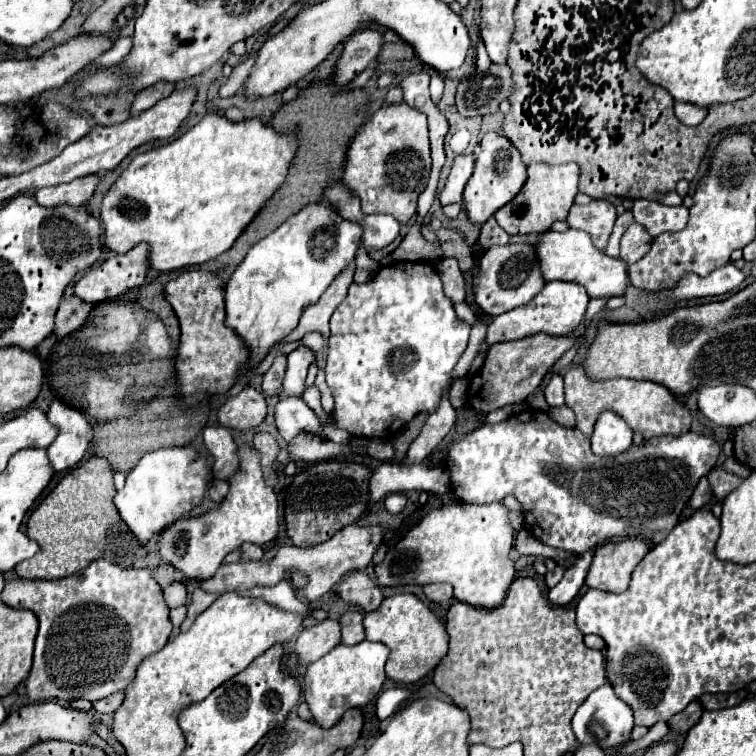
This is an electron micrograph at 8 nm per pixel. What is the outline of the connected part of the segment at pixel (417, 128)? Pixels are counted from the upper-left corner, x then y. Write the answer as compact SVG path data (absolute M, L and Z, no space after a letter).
M392 104L372 114L350 142L342 180L360 198L364 214L390 214L406 224L416 214L416 200L428 182L430 164L426 114L408 104Z

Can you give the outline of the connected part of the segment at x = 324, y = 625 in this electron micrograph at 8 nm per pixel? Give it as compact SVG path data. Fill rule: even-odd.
M326 618L324 622L318 622L310 628L304 628L298 642L294 644L294 656L296 656L294 666L312 664L314 660L318 660L326 652L330 652L336 644L340 644L338 620Z

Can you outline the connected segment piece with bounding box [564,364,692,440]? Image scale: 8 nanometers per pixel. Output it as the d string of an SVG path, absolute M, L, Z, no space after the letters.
M580 364L572 366L566 376L564 376L564 386L566 386L566 406L570 406L576 414L576 428L584 432L586 436L592 434L594 422L600 412L604 410L614 410L624 420L632 430L638 430L644 434L644 440L650 440L652 436L662 436L662 434L684 434L690 430L692 424L692 414L688 406L680 400L674 400L672 392L656 382L644 382L644 380L628 380L628 378L612 378L612 380L602 380L602 382L592 382L584 368Z

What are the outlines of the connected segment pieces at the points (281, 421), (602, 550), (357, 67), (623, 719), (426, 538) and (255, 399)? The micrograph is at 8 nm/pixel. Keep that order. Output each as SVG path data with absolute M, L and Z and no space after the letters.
M298 396L282 398L276 406L274 418L276 418L278 432L282 434L282 438L286 442L290 442L294 436L298 436L302 432L320 434L320 422L318 422L316 414Z
M640 538L608 542L596 548L590 570L586 574L586 586L614 594L624 592L630 584L634 568L648 554L648 550L648 542Z
M360 30L352 34L344 42L344 52L336 64L336 84L348 84L354 80L362 70L368 68L372 60L378 58L384 46L384 36L378 30Z
M606 682L598 690L594 690L584 700L584 704L576 710L576 714L572 718L572 728L574 728L576 740L580 744L598 744L604 750L606 748L616 748L622 742L628 742L632 726L634 726L634 712L632 712L632 708L624 700L620 700L614 694L614 688L612 688L610 682Z
M450 504L428 512L394 548L390 548L380 564L376 578L382 586L432 584L448 582L454 586L454 598L476 608L496 608L516 578L510 550L514 530L508 522L508 508L494 504Z
M246 386L238 396L228 400L218 412L220 424L236 430L258 430L258 426L266 420L266 400L264 394Z

